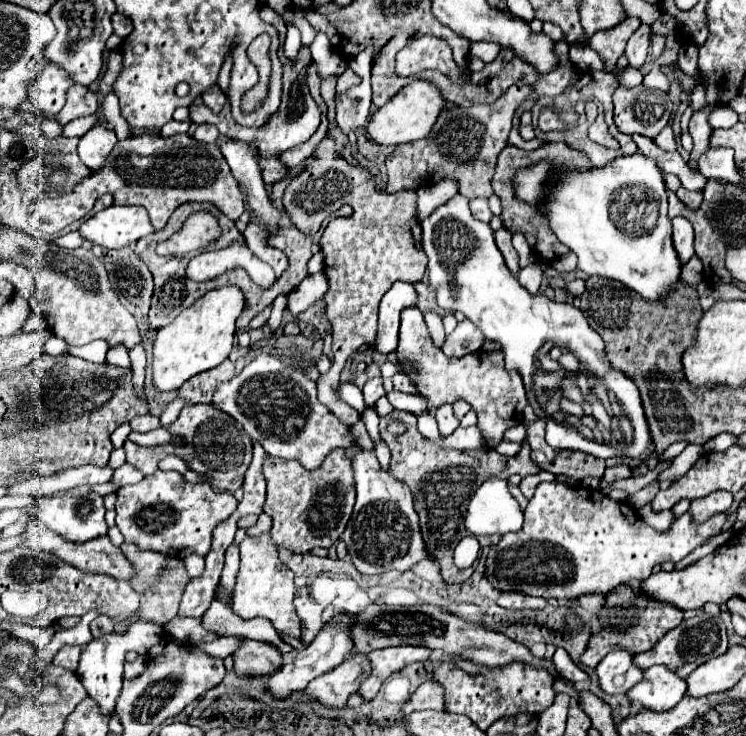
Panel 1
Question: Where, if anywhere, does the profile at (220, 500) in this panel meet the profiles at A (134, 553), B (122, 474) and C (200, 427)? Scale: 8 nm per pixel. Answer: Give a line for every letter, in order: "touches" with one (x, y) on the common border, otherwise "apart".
A: touches (145, 548)
B: touches (133, 483)
C: touches (217, 489)

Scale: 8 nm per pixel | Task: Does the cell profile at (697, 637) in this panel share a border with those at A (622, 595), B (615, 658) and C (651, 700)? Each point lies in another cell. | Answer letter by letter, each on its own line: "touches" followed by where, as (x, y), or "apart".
A: touches (660, 639)
B: touches (635, 664)
C: touches (668, 670)

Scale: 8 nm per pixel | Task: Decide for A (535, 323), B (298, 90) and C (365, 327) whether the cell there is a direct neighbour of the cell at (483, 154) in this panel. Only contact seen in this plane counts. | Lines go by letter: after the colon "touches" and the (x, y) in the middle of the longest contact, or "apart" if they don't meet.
A: touches (464, 196)
B: apart
C: touches (401, 190)

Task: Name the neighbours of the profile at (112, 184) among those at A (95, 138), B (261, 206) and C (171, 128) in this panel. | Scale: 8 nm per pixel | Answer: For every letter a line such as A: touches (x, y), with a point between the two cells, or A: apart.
A: touches (107, 158)
B: touches (232, 173)
C: touches (173, 134)

